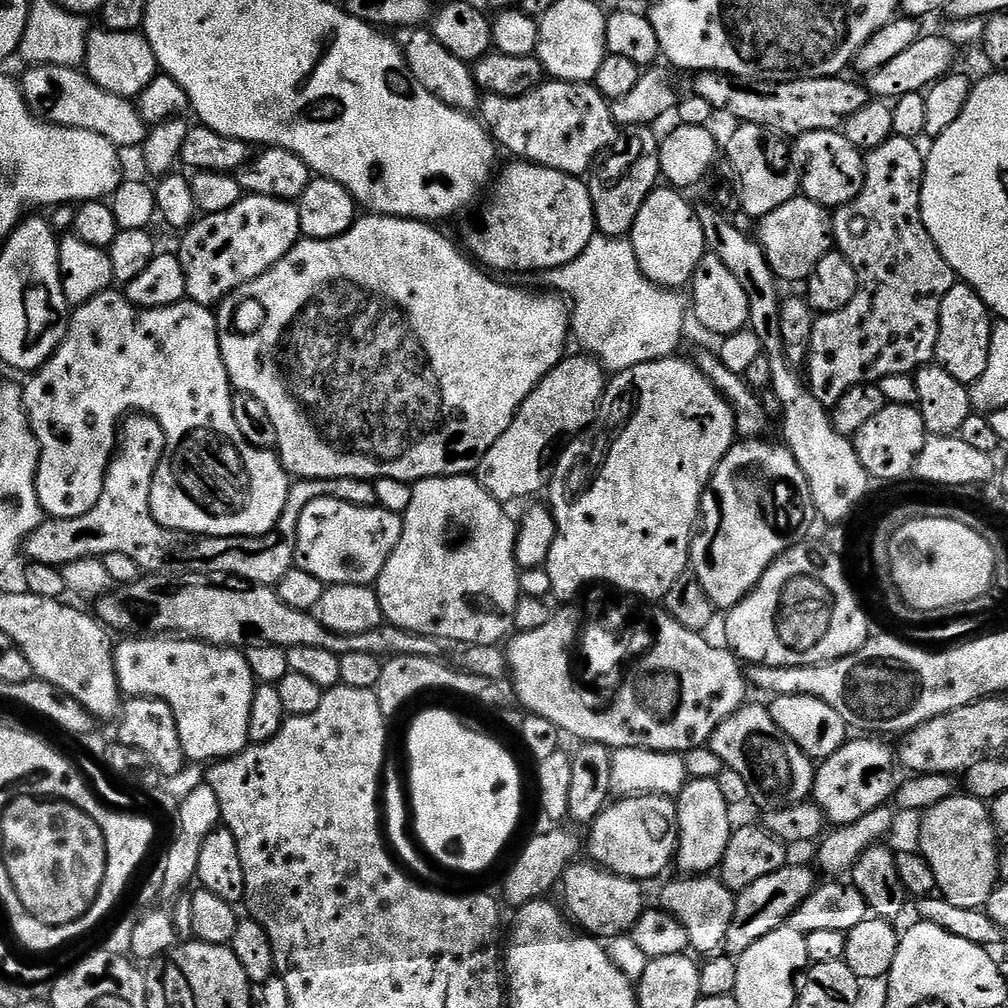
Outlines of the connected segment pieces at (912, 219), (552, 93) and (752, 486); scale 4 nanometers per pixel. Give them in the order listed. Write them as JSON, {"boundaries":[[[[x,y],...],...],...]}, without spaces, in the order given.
{"boundaries":[[[[894,134],[886,142],[882,142],[882,146],[878,146],[873,152],[867,153],[864,156],[864,185],[858,194],[858,198],[854,198],[848,204],[835,209],[832,216],[832,239],[835,247],[848,259],[850,266],[854,266],[856,293],[854,298],[850,298],[850,302],[846,302],[846,306],[842,306],[842,310],[817,315],[812,325],[812,337],[808,342],[806,355],[806,369],[808,368],[806,387],[815,399],[825,406],[836,404],[838,398],[842,398],[842,394],[846,394],[846,390],[850,390],[859,384],[876,384],[882,378],[894,374],[912,374],[915,373],[917,368],[923,368],[933,363],[936,354],[936,338],[940,329],[940,303],[942,298],[946,298],[948,291],[958,283],[958,277],[956,271],[946,262],[946,258],[942,258],[938,246],[934,246],[934,242],[922,222],[920,191],[924,181],[926,156],[922,148],[920,152],[918,145],[919,143],[916,140],[907,140]]],[[[549,79],[530,94],[522,94],[518,98],[485,95],[478,105],[478,116],[493,141],[503,151],[505,148],[506,151],[513,152],[517,161],[562,170],[571,176],[583,177],[594,158],[607,150],[618,135],[618,125],[612,117],[612,105],[592,82],[575,84]]],[[[752,438],[733,444],[713,470],[700,497],[698,531],[690,545],[690,572],[716,610],[731,610],[744,599],[756,587],[766,569],[803,537],[800,535],[807,530],[808,519],[814,516],[811,491],[802,470],[791,456],[791,450],[780,442],[763,444],[762,441]]]]}

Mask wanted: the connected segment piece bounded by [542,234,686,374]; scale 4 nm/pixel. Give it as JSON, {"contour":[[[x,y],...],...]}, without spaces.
{"contour":[[[597,234],[592,237],[586,250],[574,258],[574,262],[543,273],[542,280],[553,284],[557,288],[553,289],[570,301],[570,332],[575,343],[577,340],[584,347],[581,349],[599,361],[609,373],[625,372],[627,368],[651,360],[671,357],[675,353],[672,351],[680,344],[680,335],[684,332],[684,312],[686,316],[685,301],[683,304],[675,291],[659,288],[644,277],[631,239]]]}

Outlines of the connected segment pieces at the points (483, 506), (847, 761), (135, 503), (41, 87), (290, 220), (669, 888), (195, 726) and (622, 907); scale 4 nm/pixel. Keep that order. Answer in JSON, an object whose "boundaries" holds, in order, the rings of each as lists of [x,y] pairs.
{"boundaries":[[[[472,474],[415,481],[410,506],[402,513],[402,538],[398,538],[398,546],[394,546],[374,585],[385,621],[393,628],[413,632],[415,636],[430,636],[437,642],[457,640],[460,646],[499,645],[513,631],[514,606],[518,606],[521,598],[516,563],[518,528],[508,517],[508,511]]],[[[876,738],[849,739],[838,749],[829,760],[823,761],[815,769],[812,781],[811,803],[819,808],[825,821],[832,826],[843,826],[858,822],[866,814],[870,814],[876,808],[885,807],[894,794],[894,783],[892,784],[892,764],[894,768],[894,752],[884,744],[879,744]]],[[[129,414],[124,417],[118,429],[118,436],[118,447],[115,449],[112,461],[108,463],[102,494],[98,494],[98,502],[89,512],[78,518],[69,520],[48,518],[38,525],[22,545],[23,555],[28,555],[27,559],[31,563],[45,568],[63,569],[64,565],[73,564],[79,560],[125,556],[126,559],[133,560],[138,567],[145,568],[143,571],[148,574],[199,574],[205,578],[237,576],[240,579],[237,581],[247,582],[252,586],[275,586],[282,578],[282,574],[286,574],[294,567],[298,518],[302,518],[302,510],[306,510],[306,506],[310,502],[323,496],[338,494],[339,499],[350,502],[354,506],[377,507],[376,495],[369,481],[351,480],[350,478],[341,480],[297,479],[289,487],[286,506],[282,506],[282,514],[278,518],[278,522],[264,536],[193,536],[186,532],[175,532],[172,528],[163,528],[152,517],[152,508],[148,504],[148,490],[152,486],[156,468],[166,450],[166,434],[162,430],[162,426],[158,426],[158,422],[153,416]]],[[[38,64],[27,69],[24,77],[19,77],[20,93],[24,96],[28,108],[39,120],[45,124],[57,124],[63,128],[77,128],[78,130],[90,130],[94,134],[102,134],[117,150],[124,148],[139,149],[150,131],[150,125],[142,118],[135,103],[127,96],[110,94],[102,90],[92,79],[81,71],[80,68],[63,68],[53,64]]],[[[244,194],[240,201],[229,209],[201,215],[183,236],[184,241],[180,244],[178,255],[182,270],[186,274],[187,299],[196,304],[216,306],[243,284],[249,284],[254,278],[266,274],[266,270],[273,268],[294,245],[300,243],[300,210],[290,200]]],[[[692,874],[680,879],[684,880],[672,880],[661,890],[659,907],[686,930],[688,946],[693,953],[719,953],[734,914],[736,896],[712,874]]],[[[149,634],[139,638],[124,638],[115,645],[113,666],[120,691],[125,697],[149,696],[158,698],[174,710],[174,722],[178,722],[178,738],[182,738],[185,761],[228,760],[249,747],[250,706],[258,682],[252,677],[244,652],[238,648],[220,648],[216,644],[204,644],[201,640],[177,638],[171,634]]],[[[591,862],[569,864],[558,883],[558,892],[564,895],[564,904],[568,907],[567,915],[577,925],[580,923],[587,935],[604,942],[609,942],[615,936],[627,937],[631,933],[638,918],[646,910],[644,892],[640,888],[643,888],[641,881],[615,876]]]]}

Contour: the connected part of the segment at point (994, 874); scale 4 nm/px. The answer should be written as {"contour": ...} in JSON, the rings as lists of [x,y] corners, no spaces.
{"contour":[[[960,799],[938,802],[938,806],[927,809],[919,817],[918,852],[934,874],[939,895],[950,902],[950,906],[962,910],[980,910],[985,907],[992,889],[998,883],[998,836],[992,830],[972,832],[973,801]]]}

